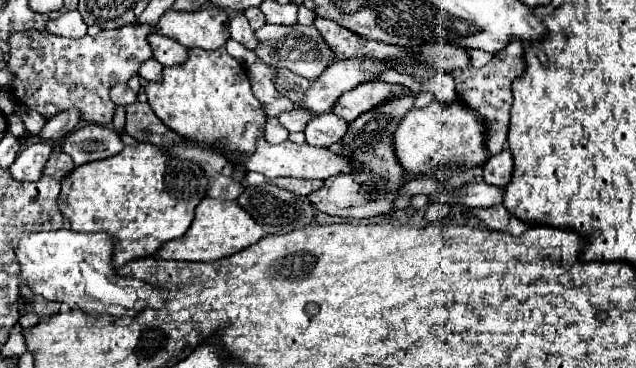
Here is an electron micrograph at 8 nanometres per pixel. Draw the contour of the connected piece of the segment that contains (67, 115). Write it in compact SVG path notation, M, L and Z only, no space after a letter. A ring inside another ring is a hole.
M66 109L46 121L44 129L40 131L40 137L46 141L60 141L68 133L72 133L80 121L82 121L82 117L80 117L78 109Z

